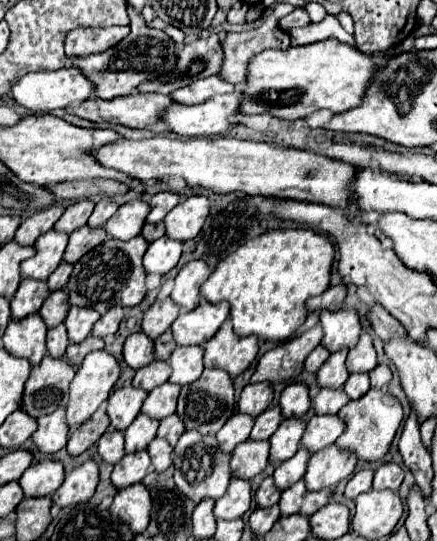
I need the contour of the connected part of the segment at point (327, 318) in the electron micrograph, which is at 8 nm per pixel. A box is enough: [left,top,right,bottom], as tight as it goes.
[321,309,361,353]

